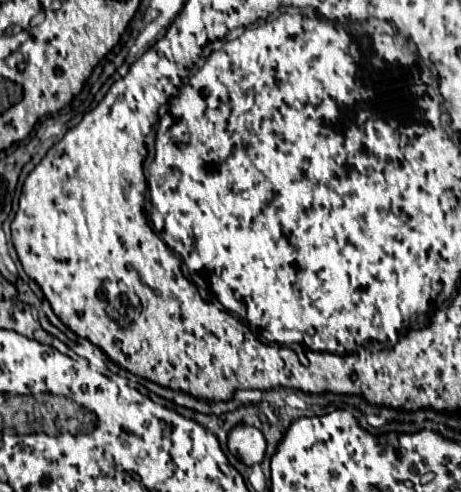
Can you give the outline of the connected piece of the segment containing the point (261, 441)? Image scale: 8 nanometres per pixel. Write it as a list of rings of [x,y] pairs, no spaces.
[[[237,425],[231,429],[229,451],[237,459],[241,459],[247,467],[255,463],[259,465],[265,457],[265,449],[267,449],[267,441],[259,429],[249,427],[249,425]]]

